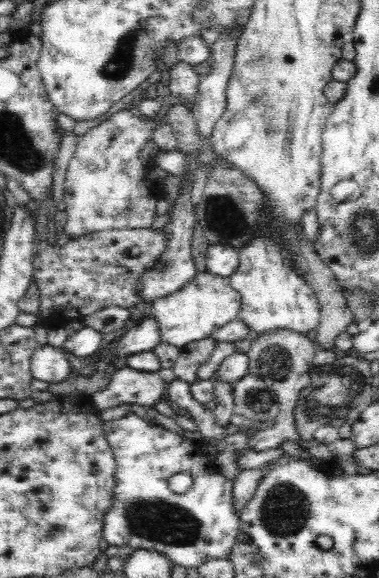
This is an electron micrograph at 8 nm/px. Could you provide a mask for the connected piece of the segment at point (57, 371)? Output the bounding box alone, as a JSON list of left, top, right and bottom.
[31,345,74,383]

